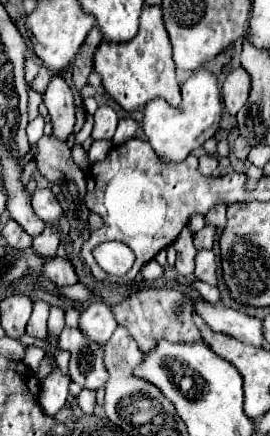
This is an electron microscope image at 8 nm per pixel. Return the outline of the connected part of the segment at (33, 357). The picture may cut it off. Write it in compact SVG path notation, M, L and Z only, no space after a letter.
M30 345L27 348L25 359L23 360L23 362L31 370L36 370L39 367L44 356L45 356L45 352L41 348Z

